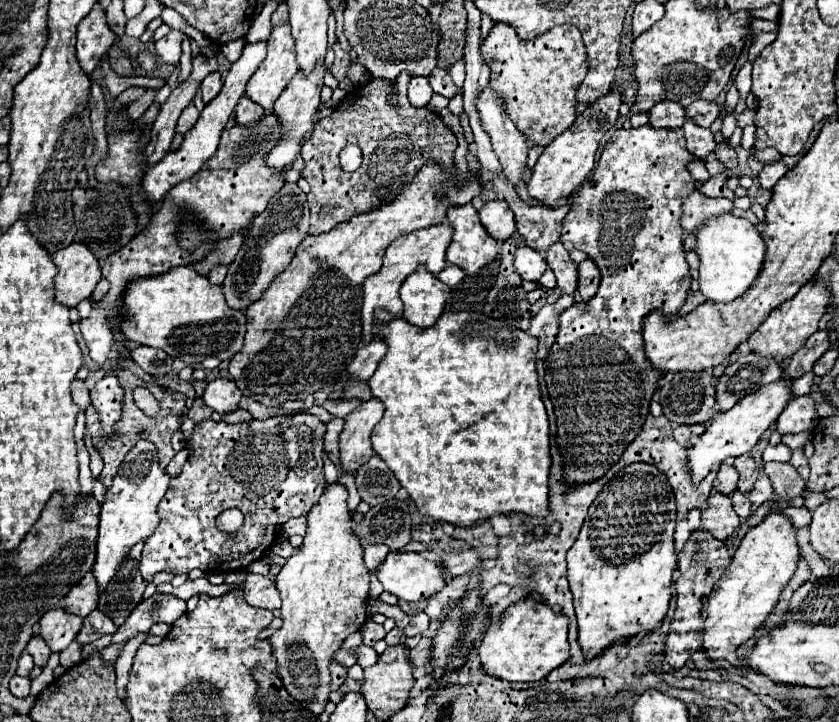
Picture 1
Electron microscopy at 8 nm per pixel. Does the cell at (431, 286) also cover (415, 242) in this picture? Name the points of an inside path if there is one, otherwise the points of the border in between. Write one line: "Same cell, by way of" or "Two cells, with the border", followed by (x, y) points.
Two cells, with the border (403, 316), (403, 303), (399, 296), (399, 290), (406, 277), (417, 271), (421, 266), (425, 266), (430, 273), (438, 276)

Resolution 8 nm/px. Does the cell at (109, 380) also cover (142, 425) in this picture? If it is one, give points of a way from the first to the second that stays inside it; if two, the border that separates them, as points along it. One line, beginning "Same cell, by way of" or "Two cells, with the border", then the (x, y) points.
Two cells, with the border (104, 441), (112, 440), (113, 438), (115, 438), (115, 428), (122, 416), (125, 391), (124, 388), (120, 385), (118, 376), (116, 374)

